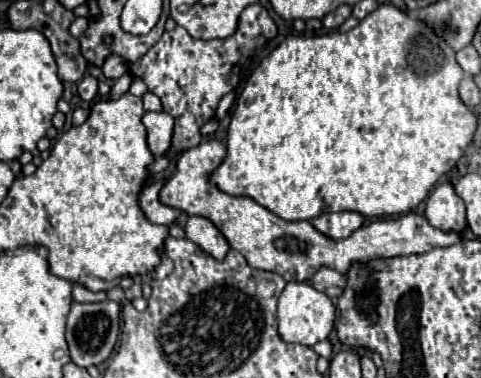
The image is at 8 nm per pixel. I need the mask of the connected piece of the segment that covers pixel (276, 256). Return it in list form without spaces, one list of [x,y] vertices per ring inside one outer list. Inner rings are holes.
[[[202,141],[200,145],[184,151],[176,161],[176,169],[160,189],[160,201],[168,207],[186,211],[188,215],[200,215],[210,219],[216,229],[226,237],[230,247],[246,257],[250,267],[274,271],[286,281],[308,281],[322,265],[346,273],[352,261],[368,261],[374,257],[396,257],[410,253],[420,255],[434,247],[450,247],[462,241],[460,233],[440,231],[416,213],[406,213],[398,219],[388,221],[374,221],[360,227],[346,239],[332,241],[318,233],[310,221],[284,221],[250,197],[232,197],[218,191],[218,187],[208,181],[208,175],[222,163],[224,155],[226,145],[222,145],[220,141]]]

